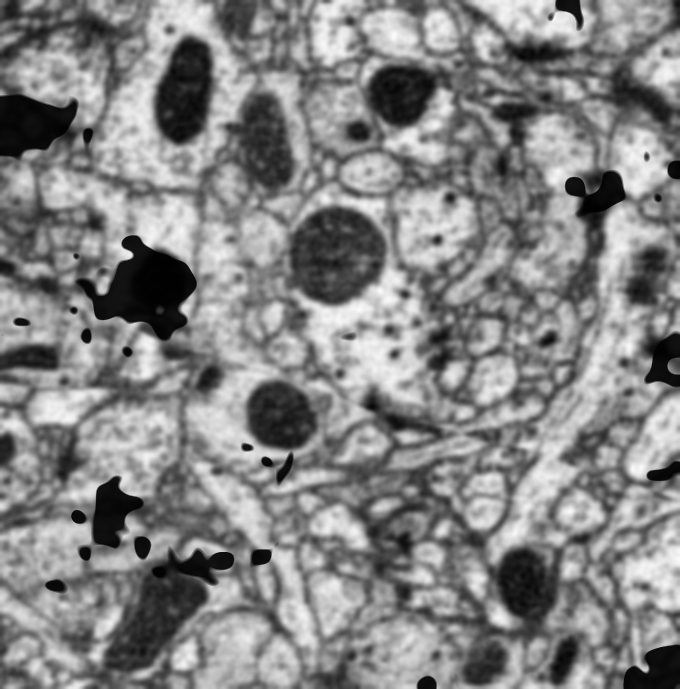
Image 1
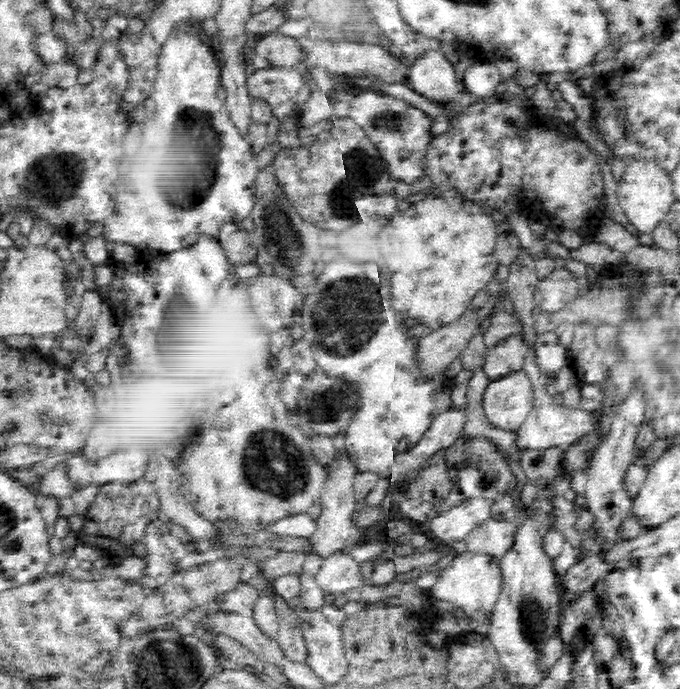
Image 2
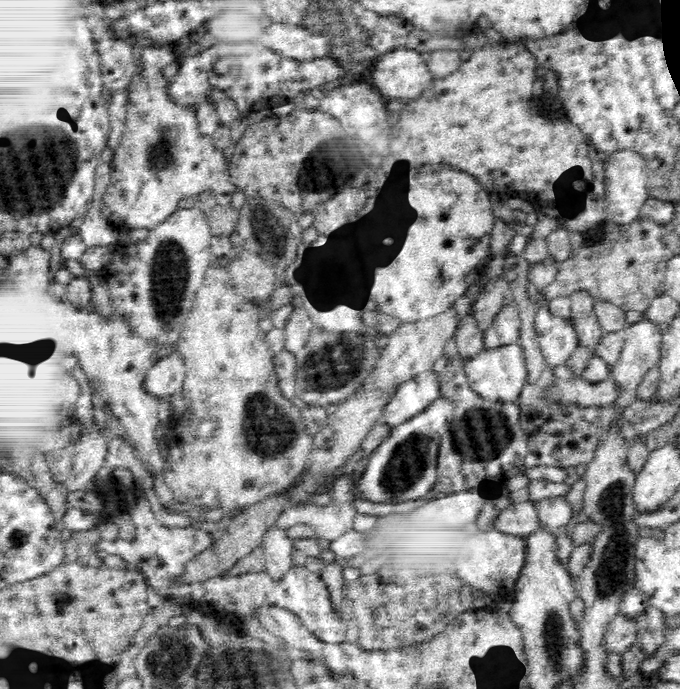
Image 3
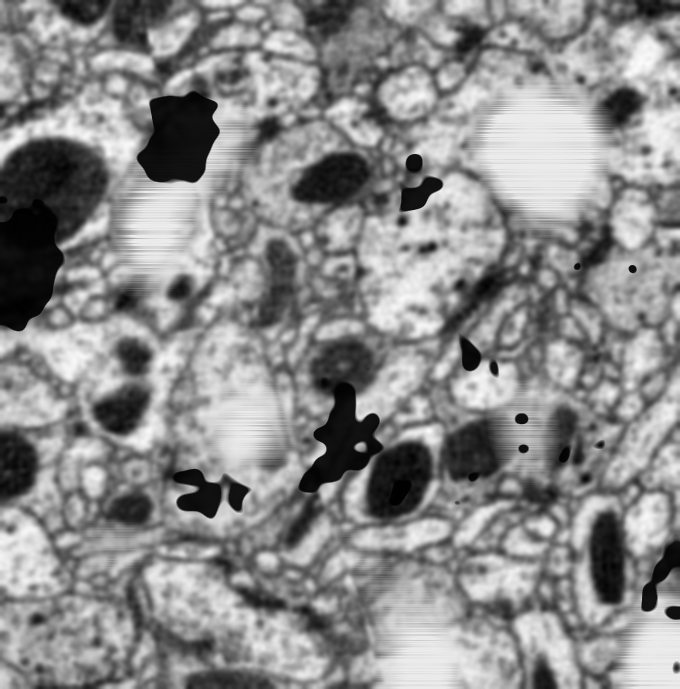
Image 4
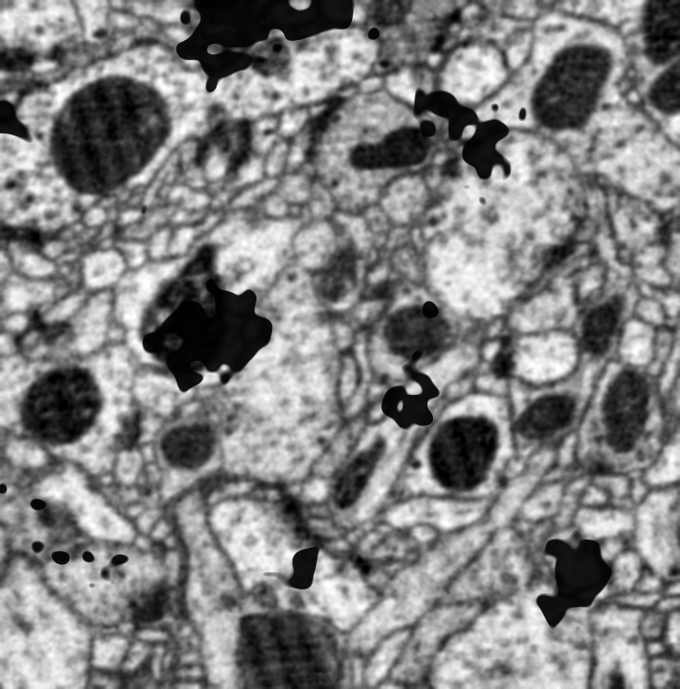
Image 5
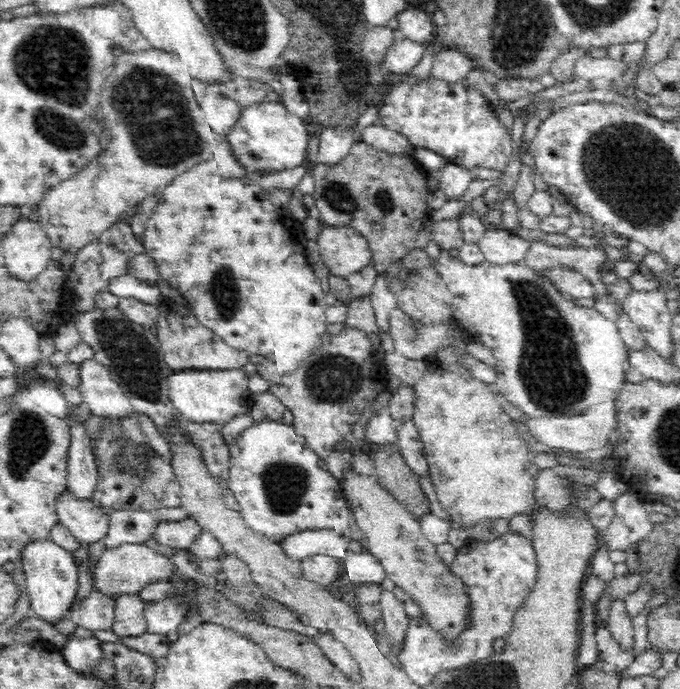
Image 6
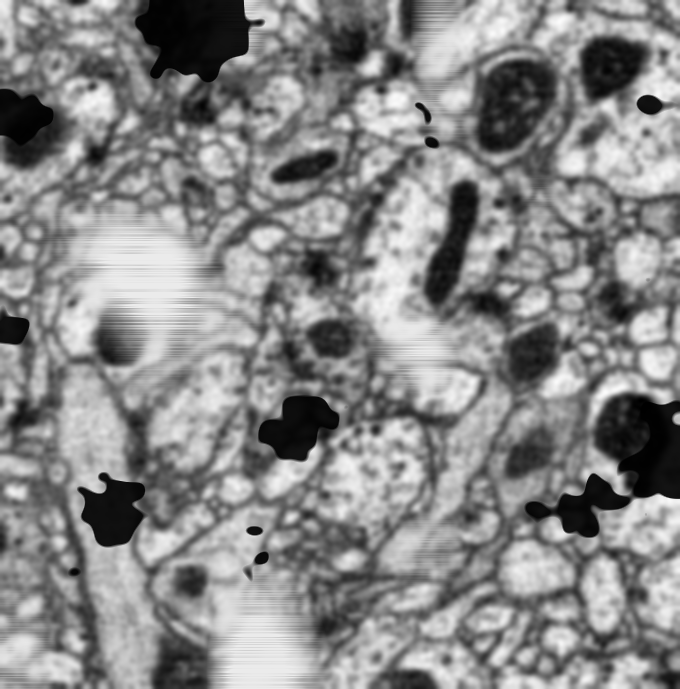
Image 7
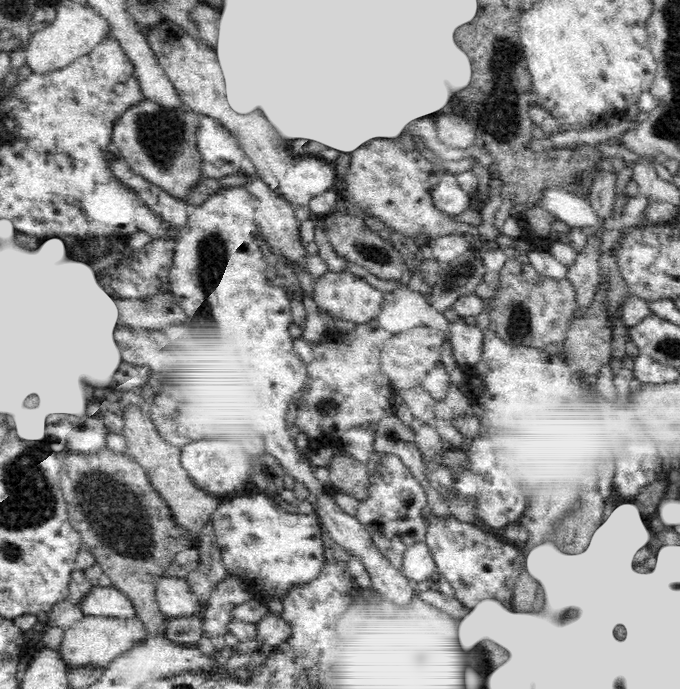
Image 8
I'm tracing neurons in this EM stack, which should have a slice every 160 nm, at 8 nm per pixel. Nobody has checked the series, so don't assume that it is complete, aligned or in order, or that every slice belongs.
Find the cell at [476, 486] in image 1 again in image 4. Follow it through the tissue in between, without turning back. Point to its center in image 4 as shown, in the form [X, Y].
[429, 530]

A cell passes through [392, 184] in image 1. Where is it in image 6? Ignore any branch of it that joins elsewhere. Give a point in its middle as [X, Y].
[344, 252]

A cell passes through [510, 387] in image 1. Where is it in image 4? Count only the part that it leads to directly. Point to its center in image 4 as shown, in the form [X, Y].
[488, 385]

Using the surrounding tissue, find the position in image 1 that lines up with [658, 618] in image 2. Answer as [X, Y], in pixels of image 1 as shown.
[653, 608]

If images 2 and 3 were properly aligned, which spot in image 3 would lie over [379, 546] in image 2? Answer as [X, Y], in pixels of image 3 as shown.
[384, 510]

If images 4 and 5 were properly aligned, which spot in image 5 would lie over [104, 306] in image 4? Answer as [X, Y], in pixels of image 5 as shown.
[167, 249]

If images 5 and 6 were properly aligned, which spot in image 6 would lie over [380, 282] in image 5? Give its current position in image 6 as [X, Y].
[365, 334]

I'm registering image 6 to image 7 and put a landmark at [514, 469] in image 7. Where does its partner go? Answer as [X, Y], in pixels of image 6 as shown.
[144, 475]

